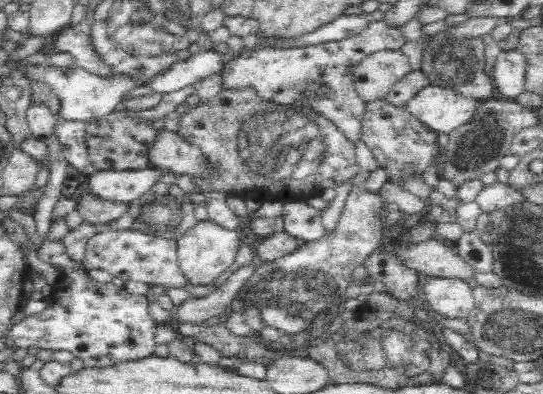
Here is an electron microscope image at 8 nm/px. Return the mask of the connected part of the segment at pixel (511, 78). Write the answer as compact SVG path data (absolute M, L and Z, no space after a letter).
M515 50L499 52L493 68L492 83L503 97L514 98L524 91L525 60Z

